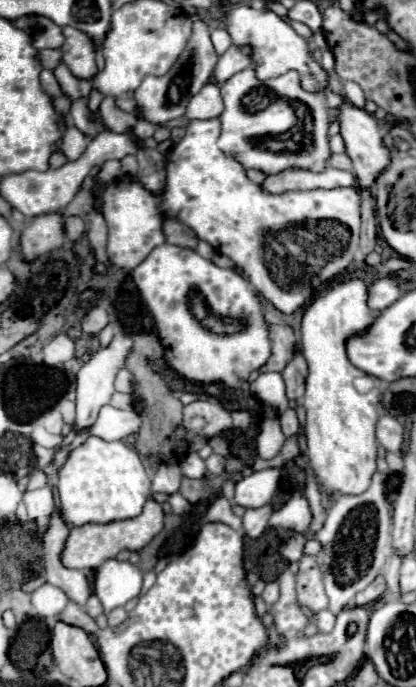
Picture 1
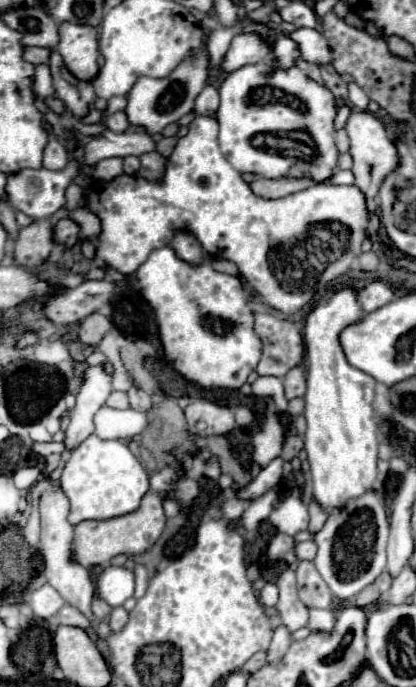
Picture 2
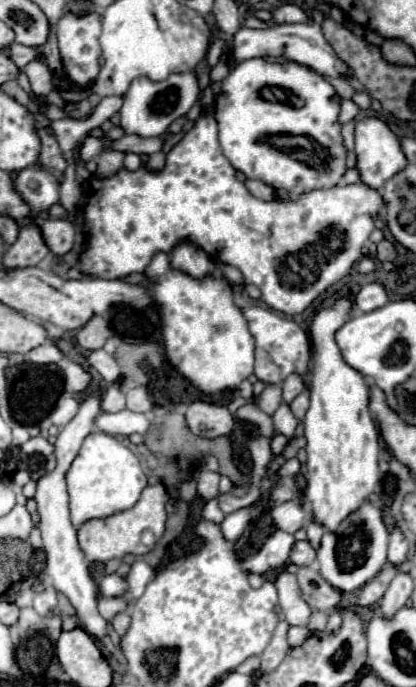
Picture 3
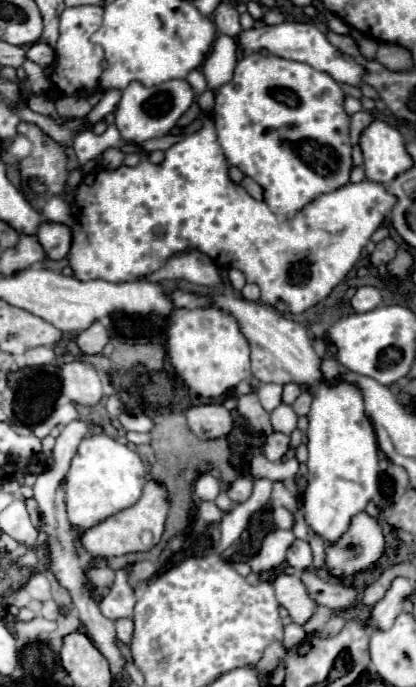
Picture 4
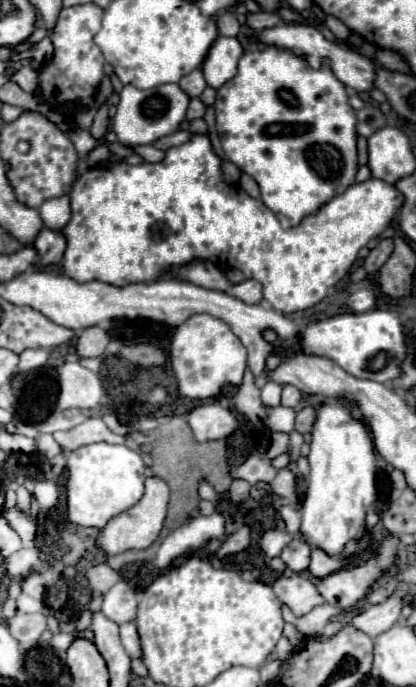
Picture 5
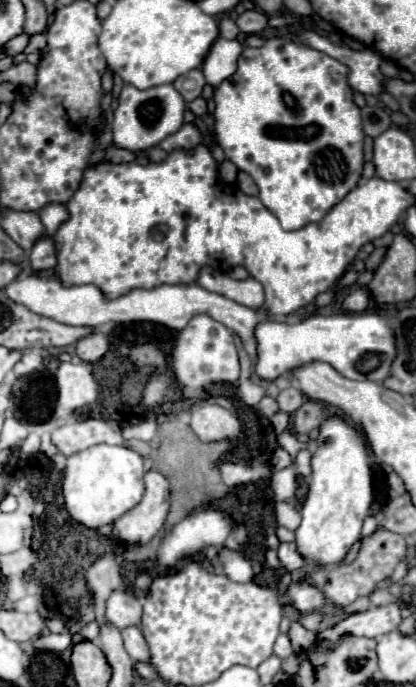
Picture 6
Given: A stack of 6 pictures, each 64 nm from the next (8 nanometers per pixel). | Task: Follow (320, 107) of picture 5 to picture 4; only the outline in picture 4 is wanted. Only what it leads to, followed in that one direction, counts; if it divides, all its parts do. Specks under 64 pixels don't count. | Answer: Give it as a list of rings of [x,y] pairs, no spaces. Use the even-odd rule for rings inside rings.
[[[262,54],[244,56],[232,80],[220,86],[216,94],[214,122],[228,162],[264,188],[266,204],[282,220],[294,216],[318,194],[348,182],[352,146],[348,142],[350,116],[344,112],[344,94],[336,80],[308,64]],[[286,106],[314,108],[288,110]]]

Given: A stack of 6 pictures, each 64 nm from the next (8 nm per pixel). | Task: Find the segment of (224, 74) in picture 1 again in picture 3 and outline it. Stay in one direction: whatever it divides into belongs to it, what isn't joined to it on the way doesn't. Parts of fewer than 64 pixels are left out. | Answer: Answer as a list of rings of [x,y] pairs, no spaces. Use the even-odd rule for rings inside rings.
[[[312,22],[312,24],[274,24],[268,30],[240,28],[232,36],[230,60],[234,64],[240,64],[240,62],[252,60],[252,58],[288,58],[288,60],[294,60],[298,64],[310,66],[316,72],[326,74],[326,76],[350,74],[350,68],[344,62],[338,60],[338,56],[334,54],[332,46],[324,38],[324,34],[320,30],[320,24],[316,24],[316,22]]]

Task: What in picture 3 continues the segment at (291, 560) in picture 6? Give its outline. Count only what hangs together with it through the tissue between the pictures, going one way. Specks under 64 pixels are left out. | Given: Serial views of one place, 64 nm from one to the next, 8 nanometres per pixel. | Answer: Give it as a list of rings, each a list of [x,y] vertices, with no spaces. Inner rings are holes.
[[[294,542],[292,546],[292,552],[290,552],[290,560],[296,564],[296,566],[306,566],[306,564],[312,564],[316,560],[316,550],[312,548],[310,542]]]

